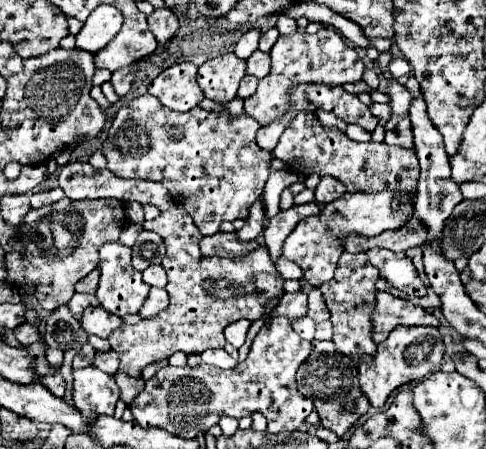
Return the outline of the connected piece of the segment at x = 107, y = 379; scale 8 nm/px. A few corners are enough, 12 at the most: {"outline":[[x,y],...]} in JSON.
{"outline":[[74,370],[74,404],[92,422],[114,416],[114,376]]}

